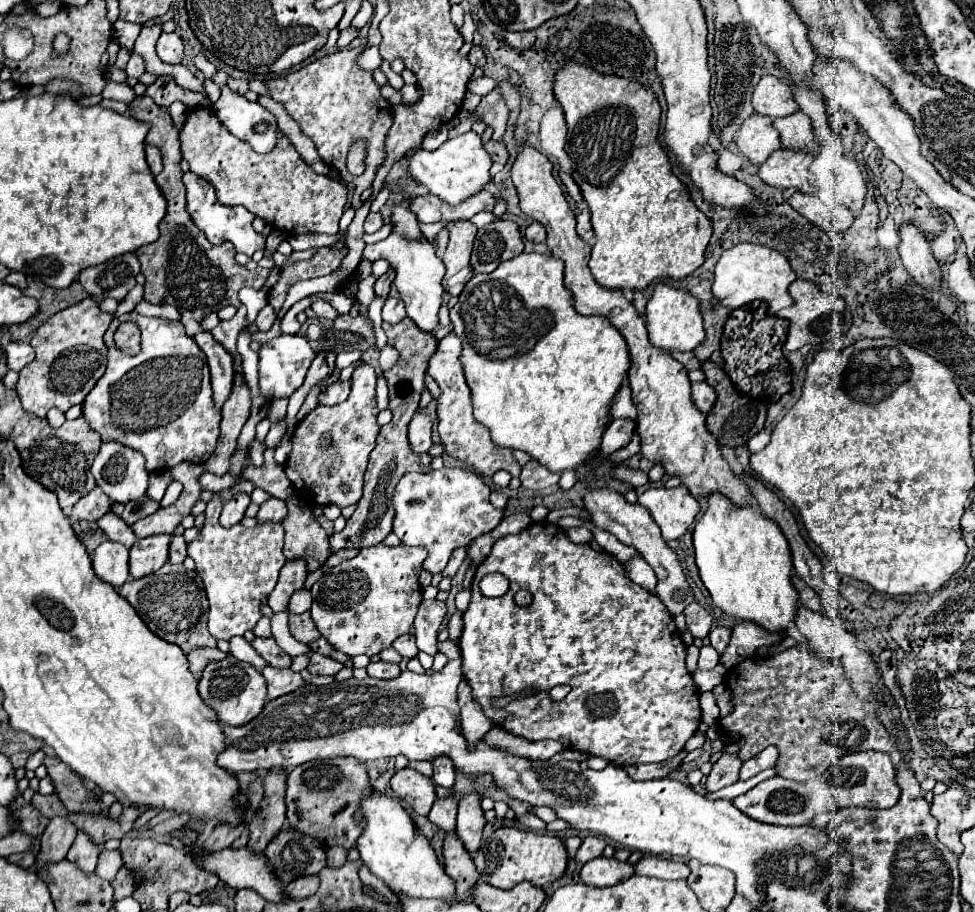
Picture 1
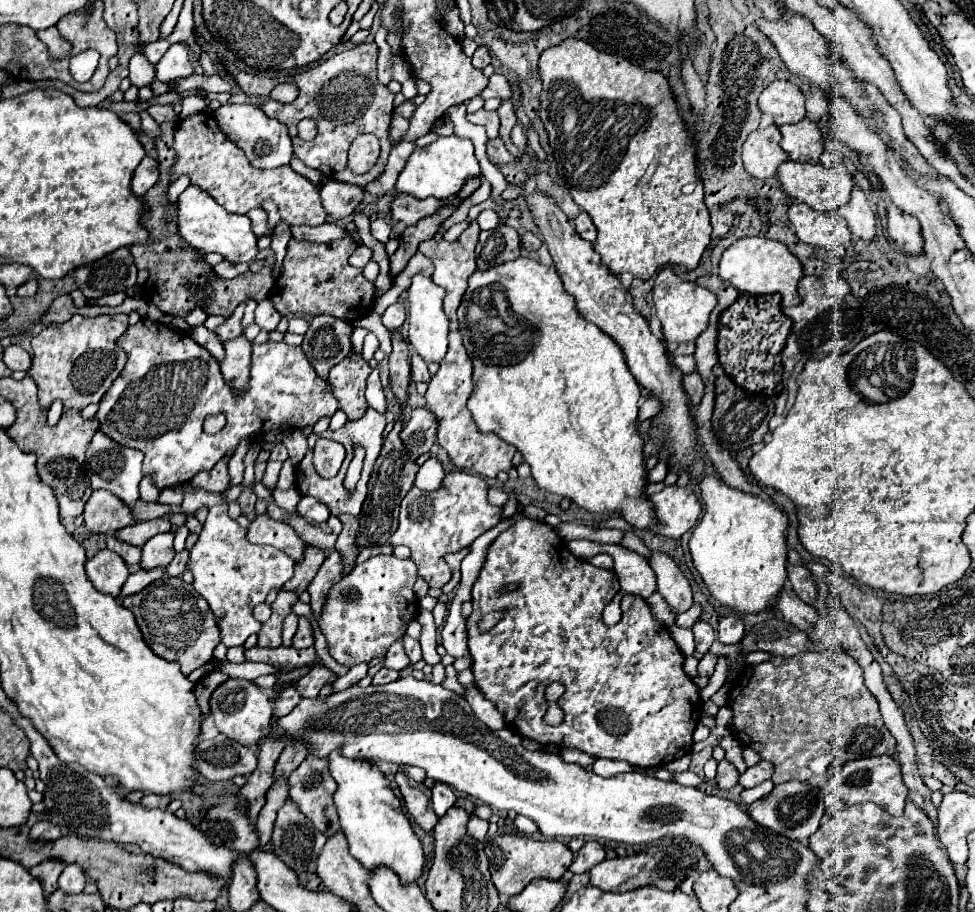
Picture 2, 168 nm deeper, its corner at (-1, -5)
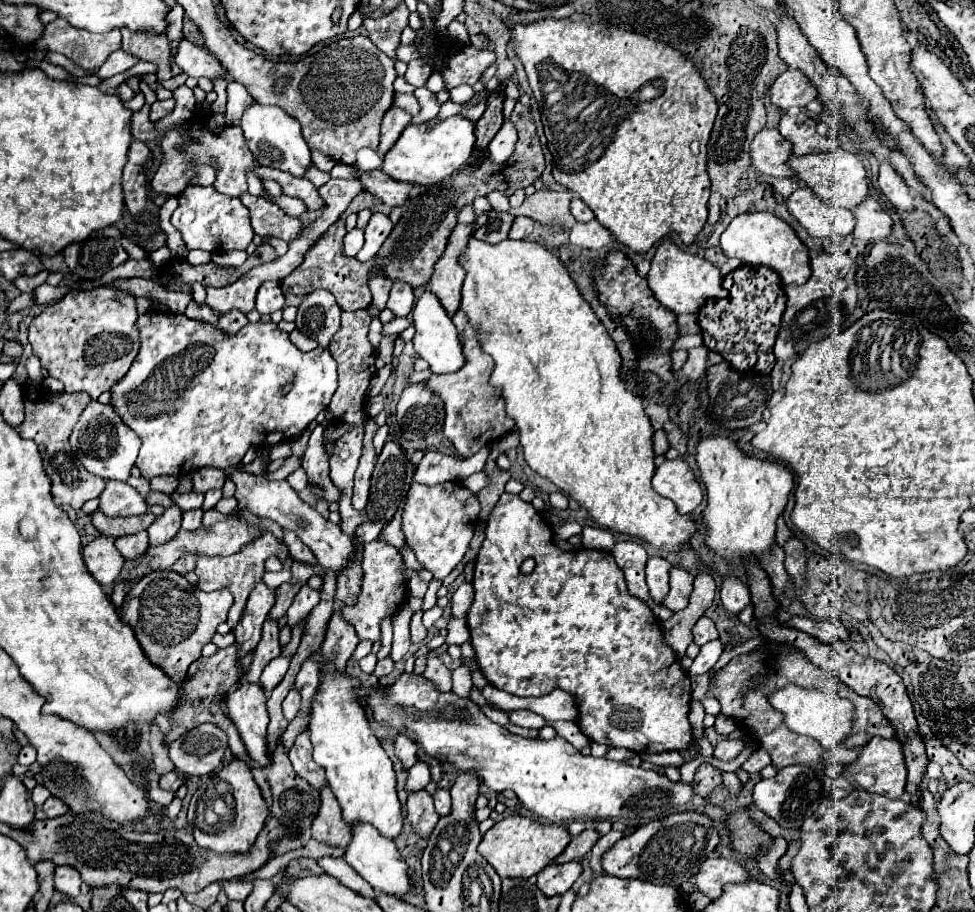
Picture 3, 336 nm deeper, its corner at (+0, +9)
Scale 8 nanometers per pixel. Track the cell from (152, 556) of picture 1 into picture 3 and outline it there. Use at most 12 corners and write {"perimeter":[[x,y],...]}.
{"perimeter":[[166,508],[148,528],[150,544],[174,538],[182,508]]}

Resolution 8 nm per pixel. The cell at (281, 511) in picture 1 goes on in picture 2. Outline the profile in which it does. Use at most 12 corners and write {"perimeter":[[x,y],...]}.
{"perimeter":[[261,514],[251,522],[247,540],[271,544],[295,562],[305,542],[289,524]]}

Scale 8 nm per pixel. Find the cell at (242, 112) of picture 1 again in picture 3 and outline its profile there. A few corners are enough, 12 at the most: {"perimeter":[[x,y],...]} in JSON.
{"perimeter":[[254,102],[242,116],[262,166],[302,178],[312,164],[298,122]]}

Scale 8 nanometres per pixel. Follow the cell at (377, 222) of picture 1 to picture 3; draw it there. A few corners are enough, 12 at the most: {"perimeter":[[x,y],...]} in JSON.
{"perimeter":[[374,212],[358,260],[370,260],[392,232],[386,214]]}

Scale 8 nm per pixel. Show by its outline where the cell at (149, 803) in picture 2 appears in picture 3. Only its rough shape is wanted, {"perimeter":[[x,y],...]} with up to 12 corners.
{"perimeter":[[172,770],[160,778],[162,790],[176,790],[188,776]]}

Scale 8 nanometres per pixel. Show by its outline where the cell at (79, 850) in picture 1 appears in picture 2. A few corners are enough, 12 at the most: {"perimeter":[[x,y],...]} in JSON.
{"perimeter":[[67,866],[59,888],[67,894],[83,892],[87,884],[83,868]]}

